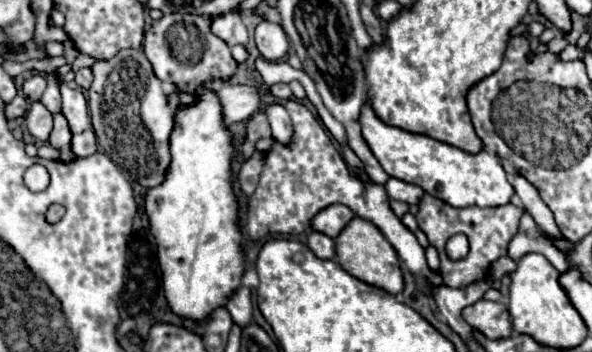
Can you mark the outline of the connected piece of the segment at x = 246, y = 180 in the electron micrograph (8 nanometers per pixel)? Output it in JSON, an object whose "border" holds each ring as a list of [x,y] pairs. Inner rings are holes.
{"border":[[[254,151],[254,155],[242,165],[240,173],[238,173],[238,183],[240,187],[248,187],[248,193],[254,193],[256,189],[256,181],[260,177],[260,169],[262,169],[262,161],[264,155],[260,151]]]}

